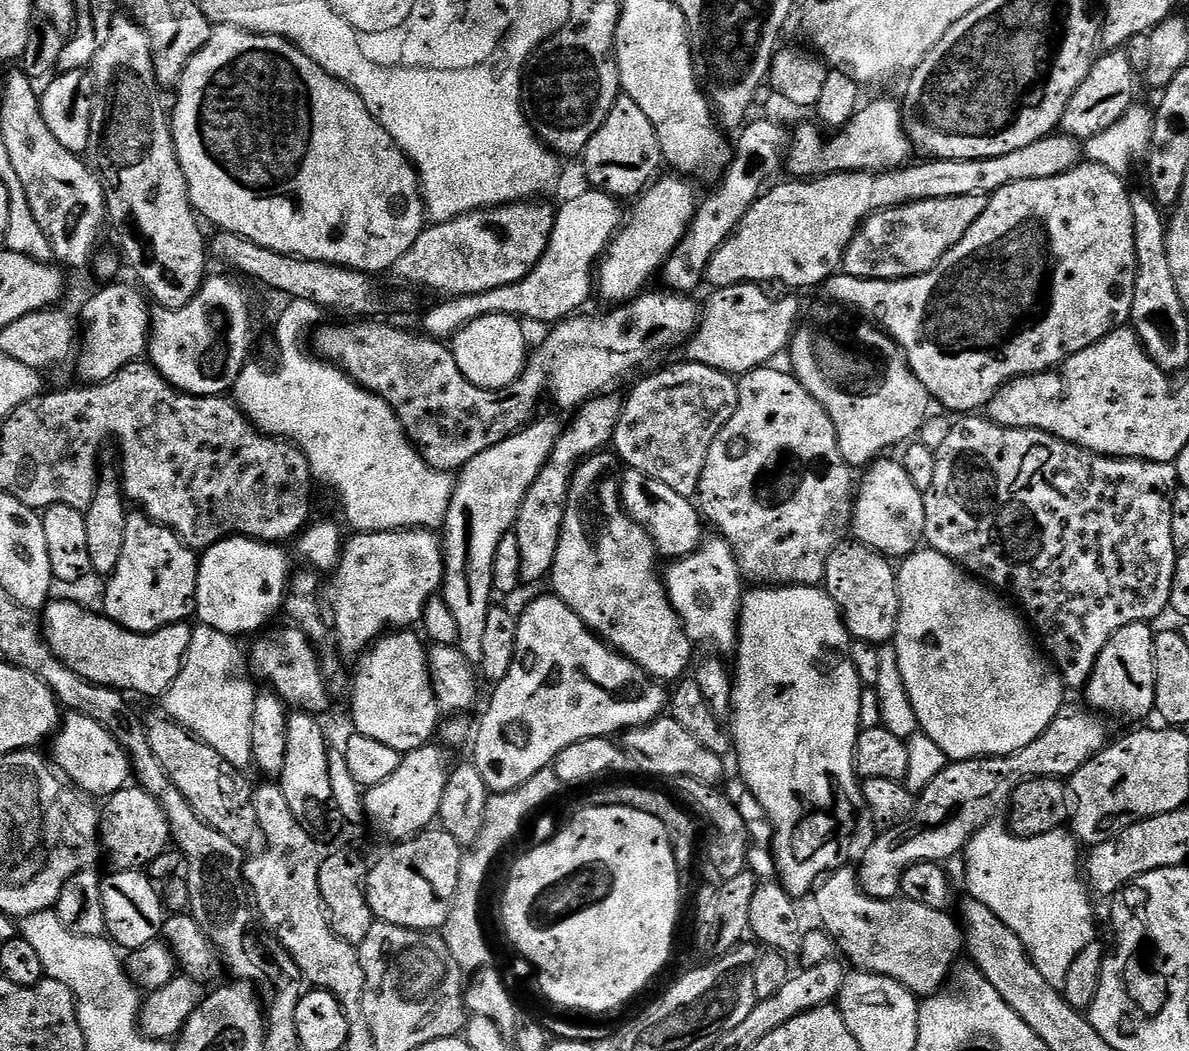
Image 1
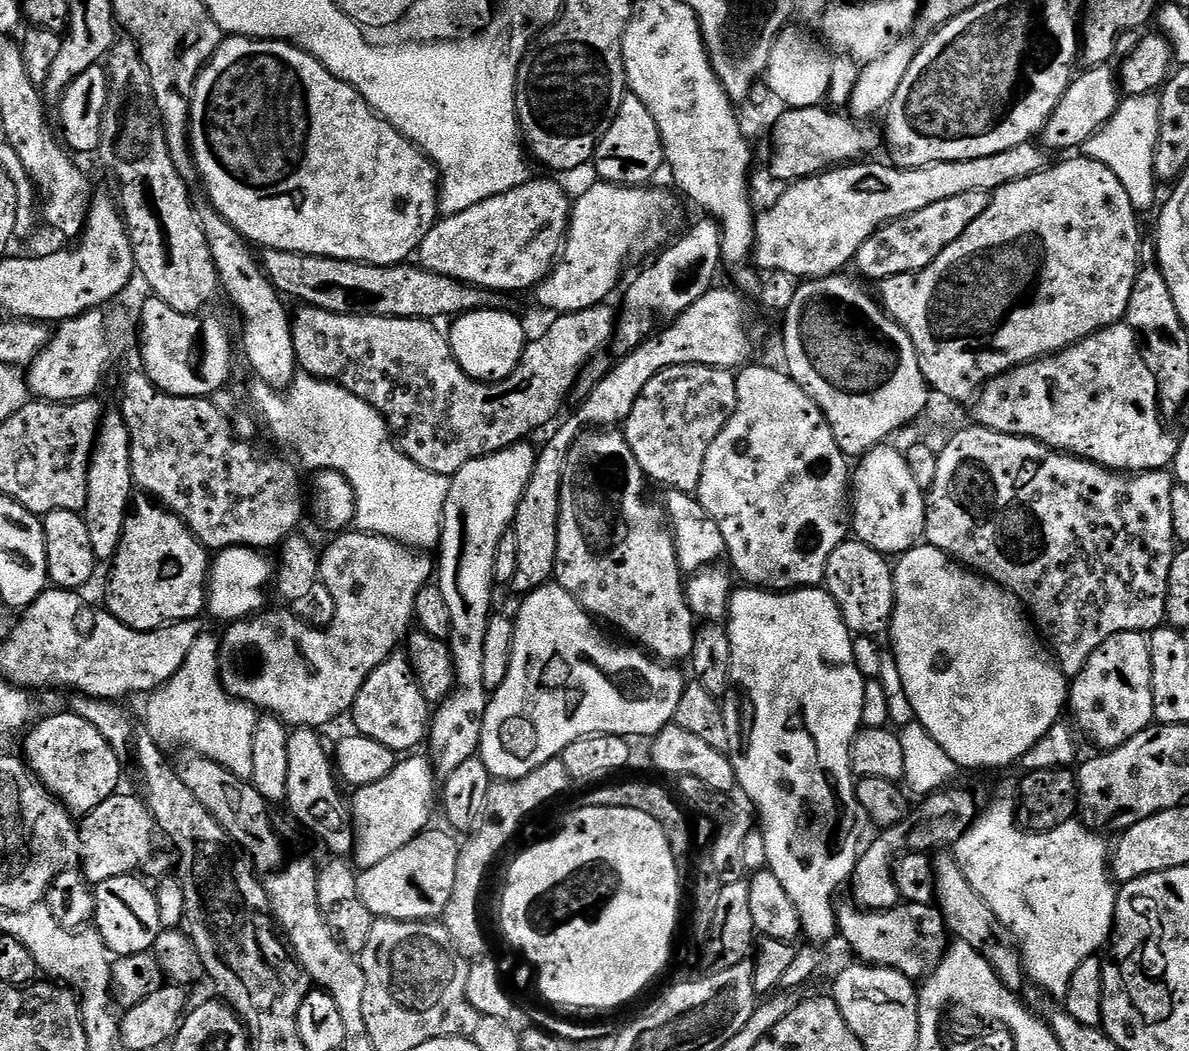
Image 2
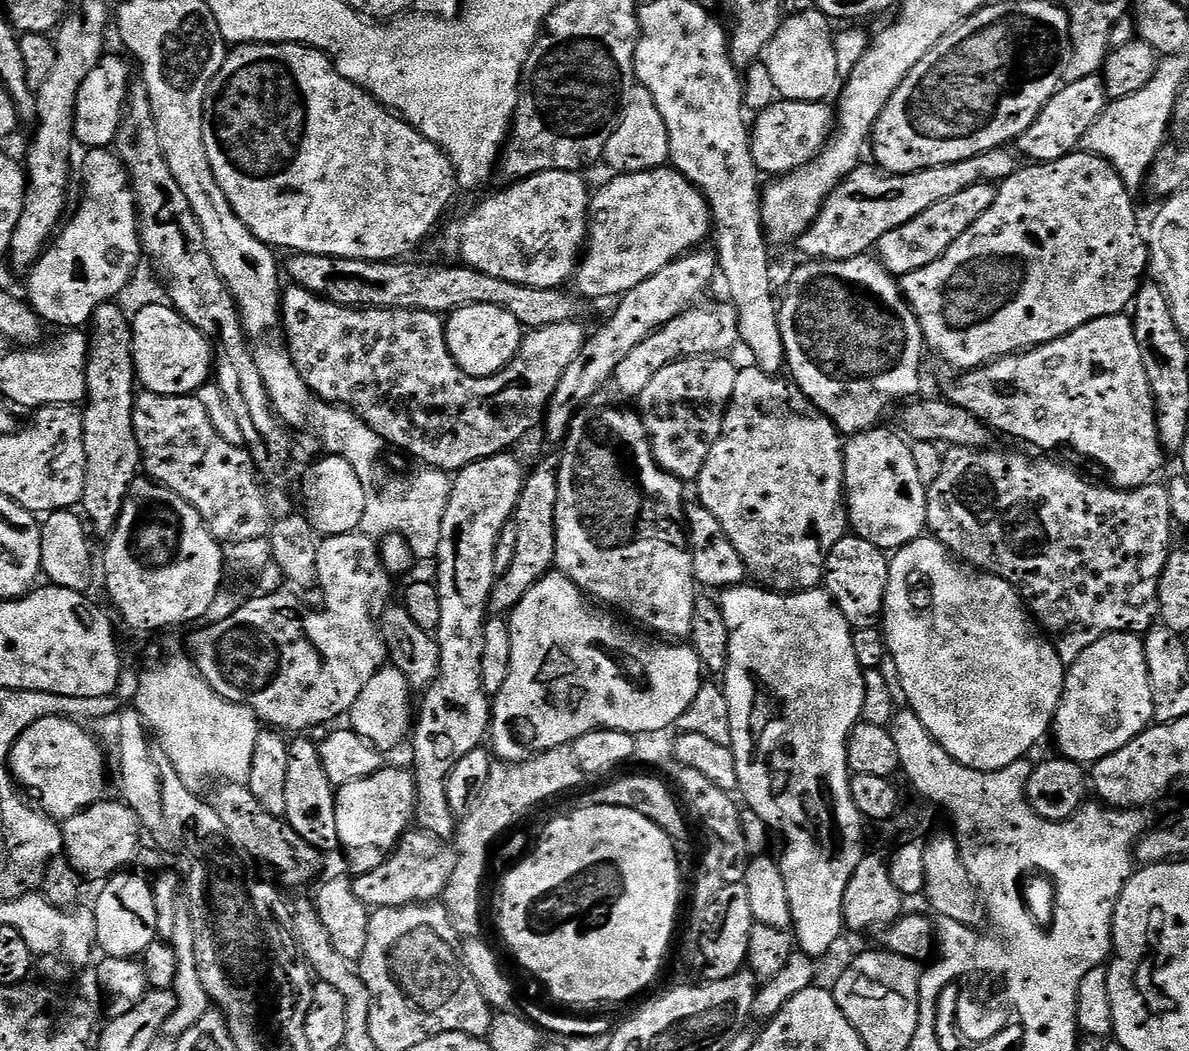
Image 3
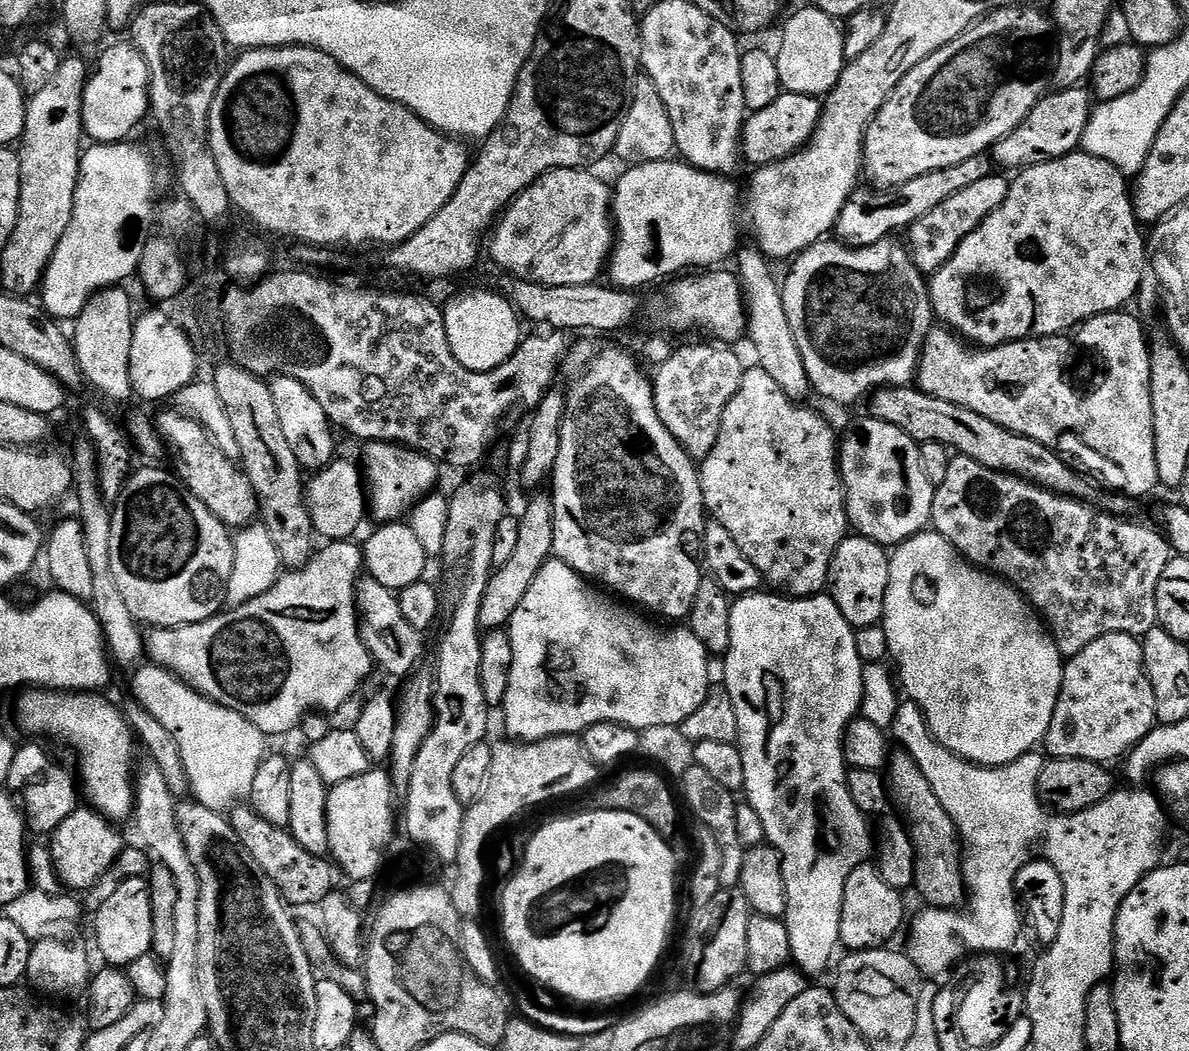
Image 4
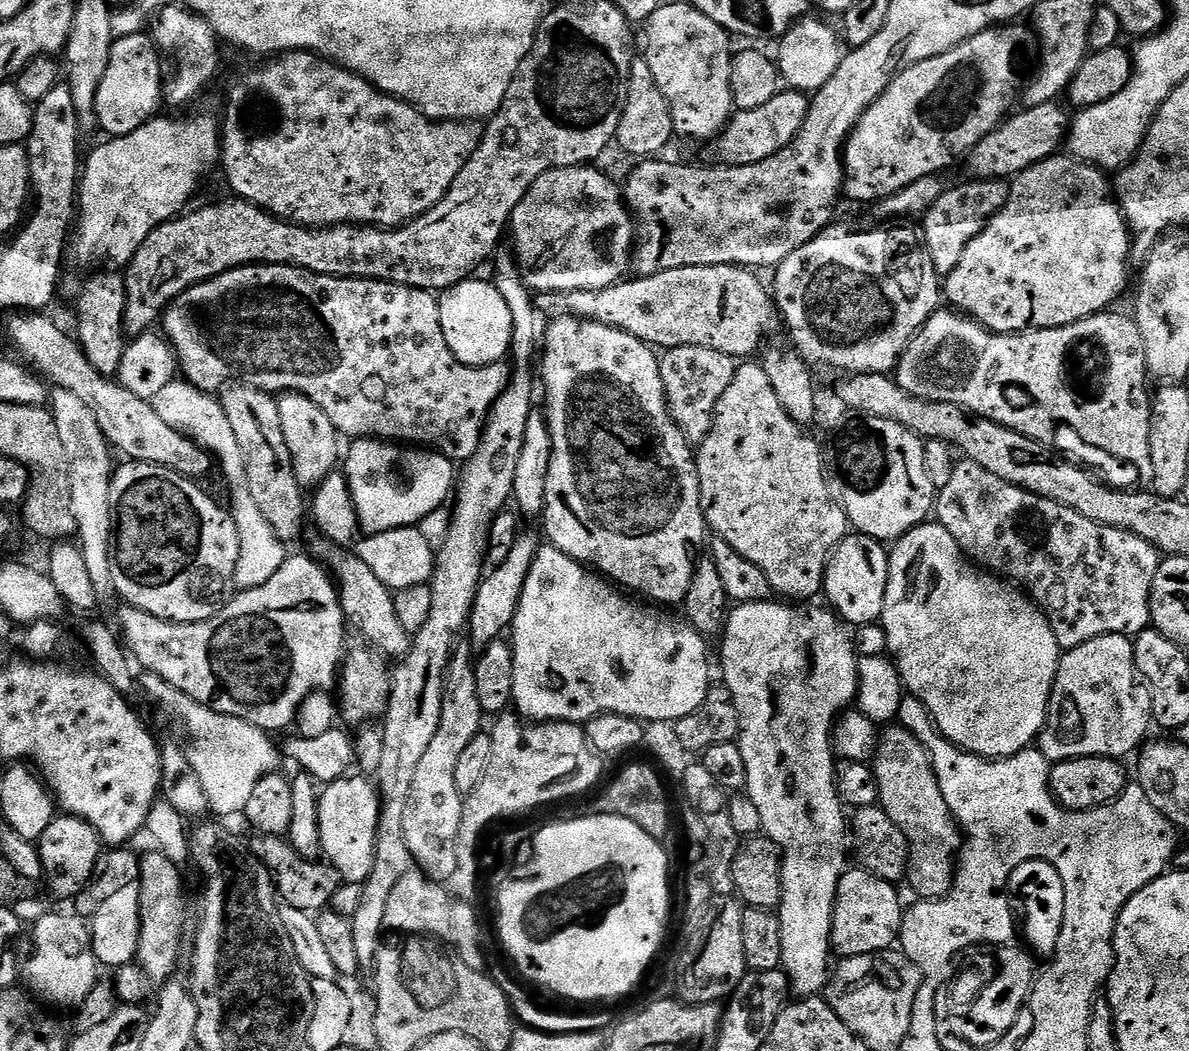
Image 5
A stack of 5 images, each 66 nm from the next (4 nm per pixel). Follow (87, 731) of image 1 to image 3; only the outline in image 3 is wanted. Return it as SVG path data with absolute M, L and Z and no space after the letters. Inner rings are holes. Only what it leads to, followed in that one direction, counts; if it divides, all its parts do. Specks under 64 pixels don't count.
M44 717L30 725L12 748L10 771L17 785L32 791L40 799L39 807L57 822L74 818L105 795L100 744L87 731L66 717Z

